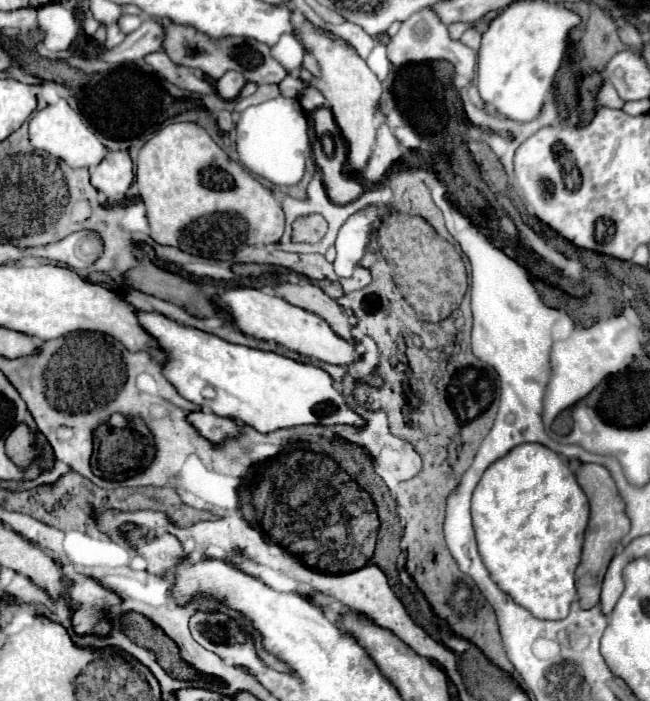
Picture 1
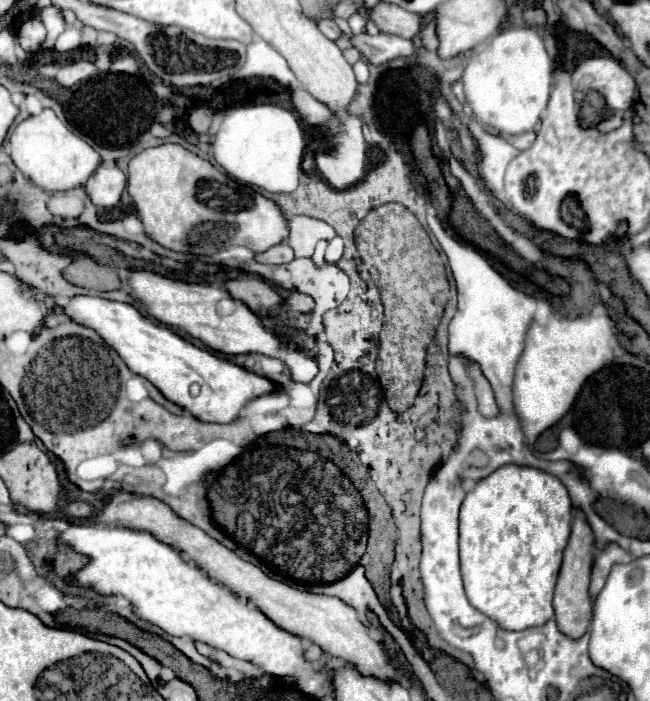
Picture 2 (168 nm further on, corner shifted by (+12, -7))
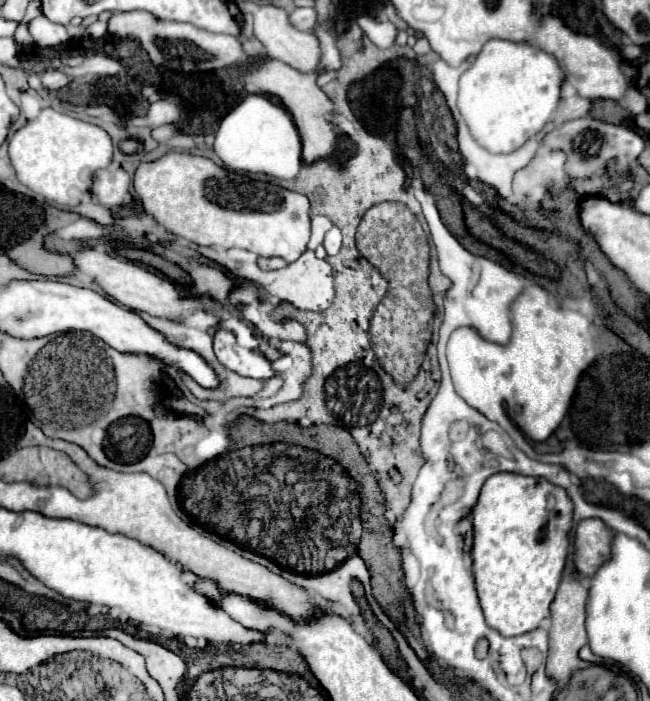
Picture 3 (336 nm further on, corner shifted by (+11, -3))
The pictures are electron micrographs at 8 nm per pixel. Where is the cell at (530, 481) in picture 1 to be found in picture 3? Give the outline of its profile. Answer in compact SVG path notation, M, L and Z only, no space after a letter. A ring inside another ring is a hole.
M495 473L483 483L477 505L473 507L471 517L473 517L473 575L475 575L475 589L477 589L479 603L481 603L487 625L497 629L503 637L515 637L515 635L537 629L541 625L541 621L549 617L549 605L551 605L551 601L555 597L555 591L557 591L557 585L561 581L561 573L563 573L563 567L565 567L565 557L567 557L567 549L569 549L569 531L571 531L571 525L573 525L573 501L571 501L571 497L567 495L565 489L549 483L543 477L527 477L527 475L517 475L517 473Z

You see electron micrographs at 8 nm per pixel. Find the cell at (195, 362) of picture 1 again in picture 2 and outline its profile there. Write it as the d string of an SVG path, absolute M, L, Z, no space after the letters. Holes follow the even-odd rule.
M74 295L60 309L70 321L84 327L92 327L124 359L130 371L146 377L170 401L182 405L200 421L230 423L238 417L240 409L248 401L260 395L268 395L276 389L272 381L250 373L226 359L220 359L210 351L194 347L164 325L152 323L134 305L108 301L94 295ZM192 385L200 387L200 393L196 397L190 395Z

